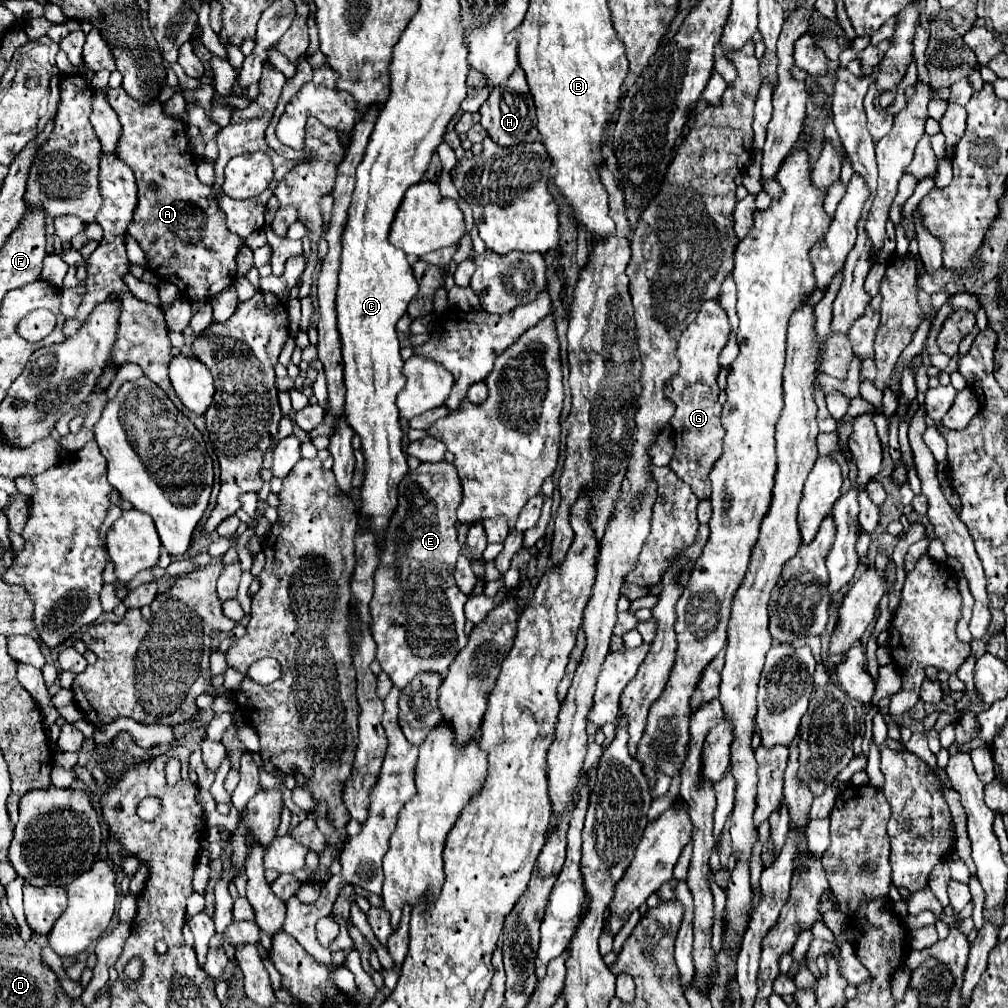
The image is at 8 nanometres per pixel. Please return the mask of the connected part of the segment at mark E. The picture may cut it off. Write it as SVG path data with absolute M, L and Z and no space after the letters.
M449 461L421 463L415 471L409 471L399 487L399 507L395 509L385 535L385 547L379 555L379 567L375 573L375 595L371 599L371 635L377 643L377 661L399 689L403 689L415 677L415 673L421 673L423 669L447 675L451 661L467 643L467 635L463 631L463 605L467 603L467 595L459 591L453 577L455 563L461 553L455 527L455 511L459 503L461 481L455 465Z

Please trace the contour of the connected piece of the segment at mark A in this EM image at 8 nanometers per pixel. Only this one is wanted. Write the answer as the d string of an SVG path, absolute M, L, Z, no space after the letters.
M123 87L107 89L107 99L115 109L123 127L121 139L119 139L119 157L133 169L137 177L137 187L139 187L137 197L147 199L147 203L143 203L143 207L137 209L137 219L133 217L133 221L127 227L127 233L145 251L147 271L153 271L155 275L159 275L159 279L173 283L181 291L183 299L189 299L189 301L213 299L217 293L233 285L235 269L237 269L235 257L243 245L243 239L227 229L225 215L217 207L213 187L201 183L195 173L197 163L187 139L187 123L165 115L163 105L155 99L153 101L133 99Z

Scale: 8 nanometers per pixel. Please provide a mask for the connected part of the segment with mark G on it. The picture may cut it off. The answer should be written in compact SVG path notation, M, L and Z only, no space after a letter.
M707 301L707 305L701 305L695 323L691 323L679 339L679 347L677 347L679 371L665 385L667 397L677 407L671 417L671 425L675 429L675 455L669 467L677 473L681 481L685 481L691 487L691 491L699 499L711 497L709 473L715 461L723 453L725 429L721 425L721 405L717 401L719 395L717 375L721 369L719 353L729 339L729 331L731 331L729 317L719 307L717 301Z

